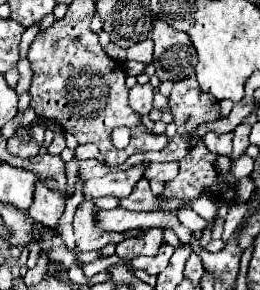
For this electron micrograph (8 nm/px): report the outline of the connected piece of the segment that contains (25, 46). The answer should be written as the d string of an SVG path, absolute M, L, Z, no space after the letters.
M39 21L34 23L33 26L27 28L24 34L22 35L19 51L20 58L23 58L27 55L31 42L34 40L34 38L40 31L38 25Z

